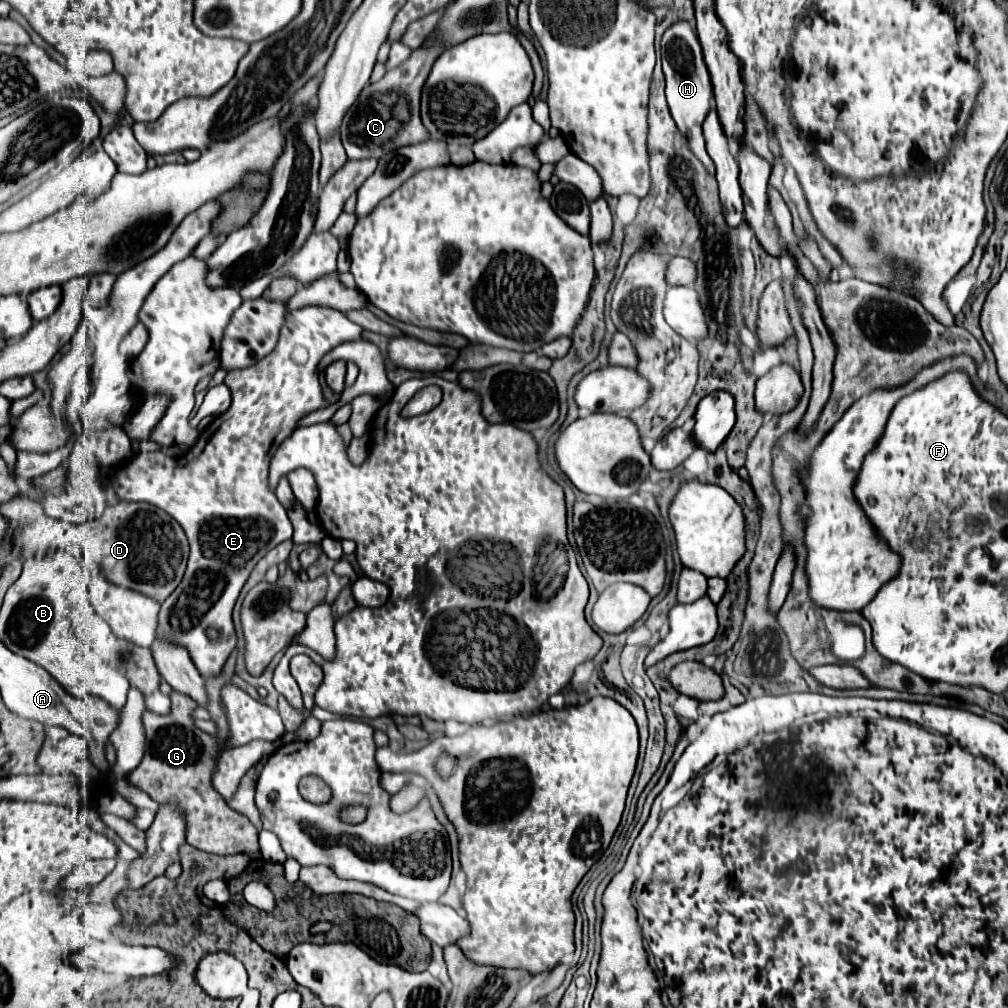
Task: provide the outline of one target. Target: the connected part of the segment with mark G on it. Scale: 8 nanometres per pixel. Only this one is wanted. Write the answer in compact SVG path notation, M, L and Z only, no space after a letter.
M172 690L172 712L168 716L158 716L152 712L142 714L142 724L146 730L146 750L144 758L134 768L134 772L127 775L127 779L150 794L156 802L176 802L186 810L188 832L186 840L190 846L216 854L216 856L230 856L230 854L244 854L258 850L258 832L250 824L250 820L236 810L232 810L222 796L212 788L210 776L214 770L214 758L224 748L216 742L214 736L204 734L192 722L192 710L196 702Z

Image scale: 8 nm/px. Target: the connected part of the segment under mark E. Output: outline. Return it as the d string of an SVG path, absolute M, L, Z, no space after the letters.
M306 306L294 310L286 316L286 324L280 330L280 340L270 352L256 364L230 370L224 378L224 384L232 392L230 408L214 418L214 422L200 434L198 442L182 456L170 458L162 452L138 452L112 480L114 492L120 500L130 502L148 502L168 512L184 530L190 556L186 564L186 572L178 588L162 602L158 614L158 632L168 640L174 640L188 648L192 662L202 672L202 676L214 676L222 670L228 654L236 646L236 632L232 624L232 608L234 602L248 580L250 570L256 562L280 542L292 538L292 524L286 514L286 508L278 502L274 492L268 488L270 454L276 452L282 440L286 440L300 424L300 420L316 410L330 406L330 402L322 394L322 386L318 380L318 364L320 360L338 344L358 340L362 328L350 322L344 312L332 308Z

